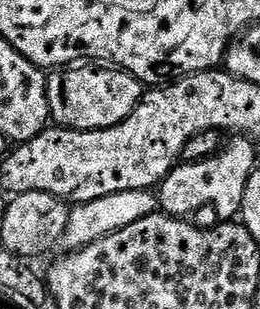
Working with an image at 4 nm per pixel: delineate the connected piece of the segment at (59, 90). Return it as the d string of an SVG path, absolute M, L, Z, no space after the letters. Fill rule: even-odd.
M74 64L68 68L57 68L48 75L47 78L47 93L49 95L49 117L58 127L67 130L106 130L112 126L119 125L120 122L125 122L131 116L131 112L143 100L143 84L139 79L133 77L120 68L110 68L105 64Z

